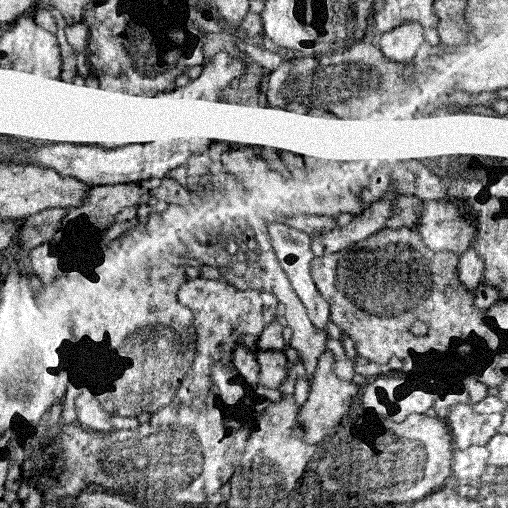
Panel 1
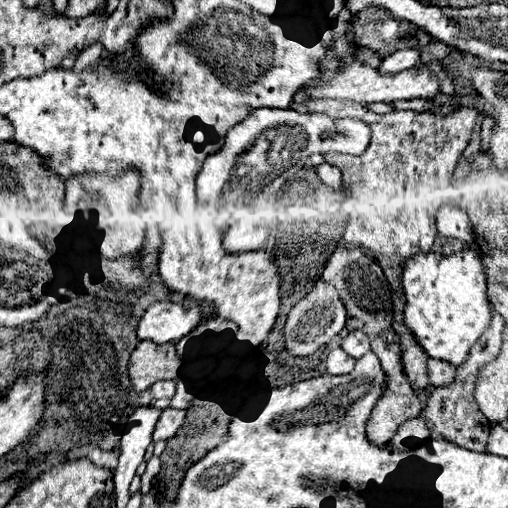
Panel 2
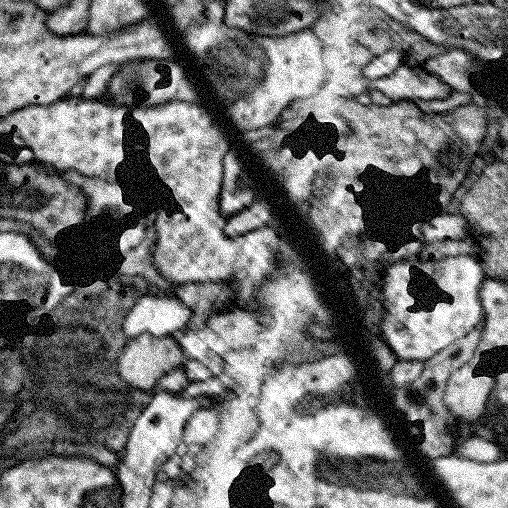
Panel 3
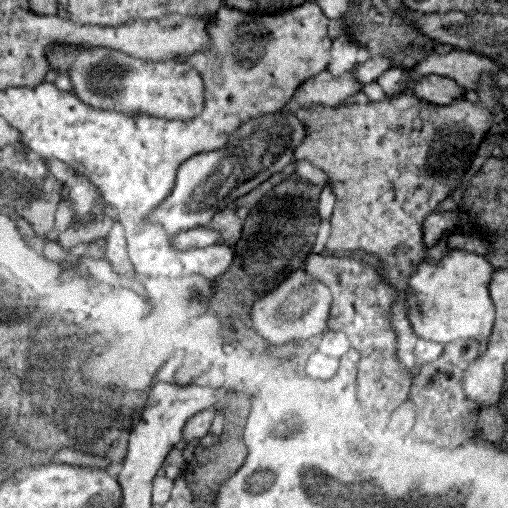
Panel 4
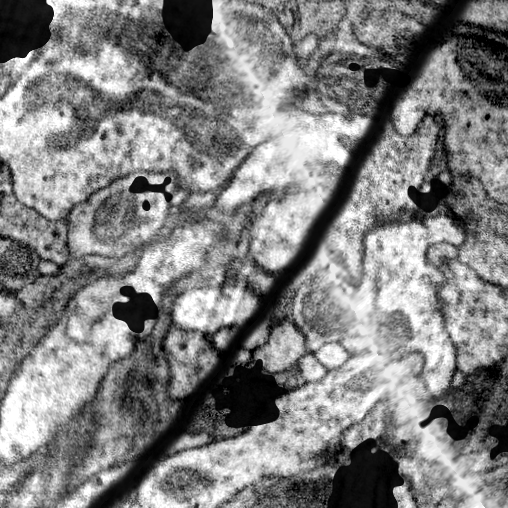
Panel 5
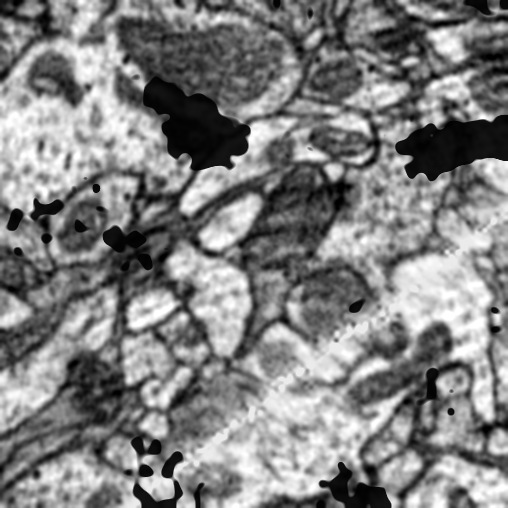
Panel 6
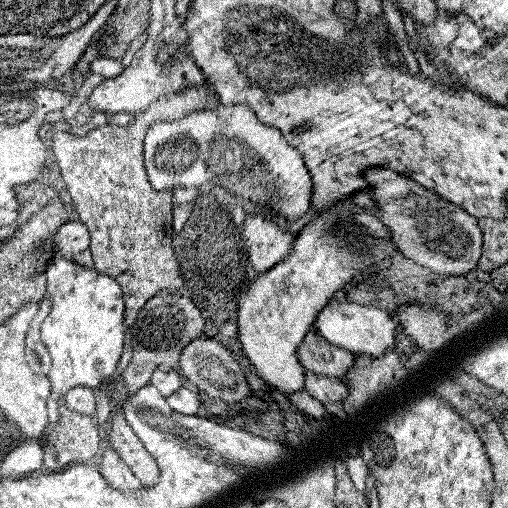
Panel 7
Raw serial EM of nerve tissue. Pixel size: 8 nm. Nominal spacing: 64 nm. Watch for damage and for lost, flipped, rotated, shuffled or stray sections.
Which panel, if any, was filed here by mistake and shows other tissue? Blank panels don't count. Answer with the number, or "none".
1

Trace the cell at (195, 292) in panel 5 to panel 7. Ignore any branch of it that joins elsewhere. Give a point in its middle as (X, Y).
(358, 330)

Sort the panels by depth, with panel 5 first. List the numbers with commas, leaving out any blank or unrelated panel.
5, 6, 7, 2, 3, 4

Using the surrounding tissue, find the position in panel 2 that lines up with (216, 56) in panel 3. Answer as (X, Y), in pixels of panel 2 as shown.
(221, 29)

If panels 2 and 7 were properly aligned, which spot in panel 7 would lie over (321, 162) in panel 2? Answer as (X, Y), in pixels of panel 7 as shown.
(194, 194)

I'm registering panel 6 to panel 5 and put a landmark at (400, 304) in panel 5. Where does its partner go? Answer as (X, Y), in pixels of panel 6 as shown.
(438, 314)

